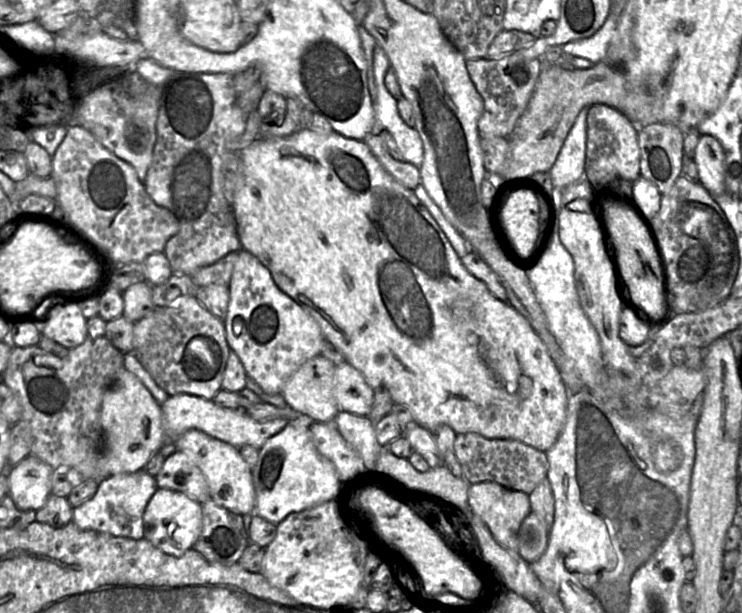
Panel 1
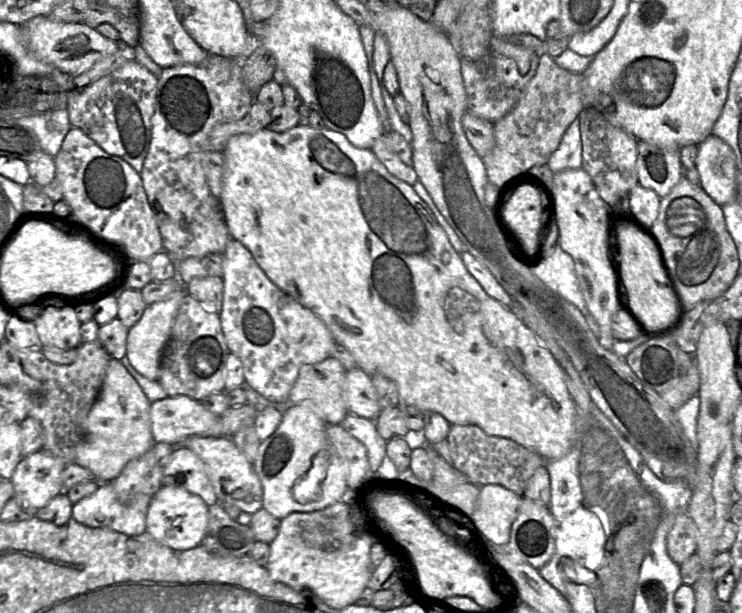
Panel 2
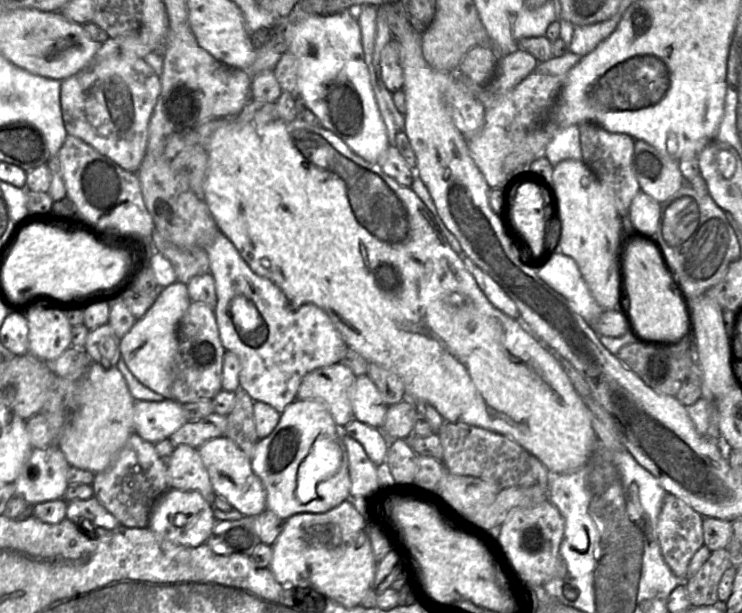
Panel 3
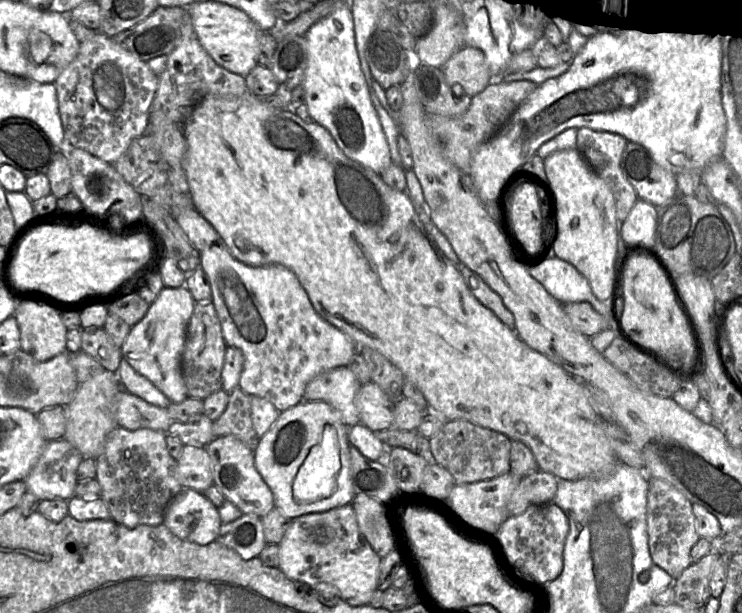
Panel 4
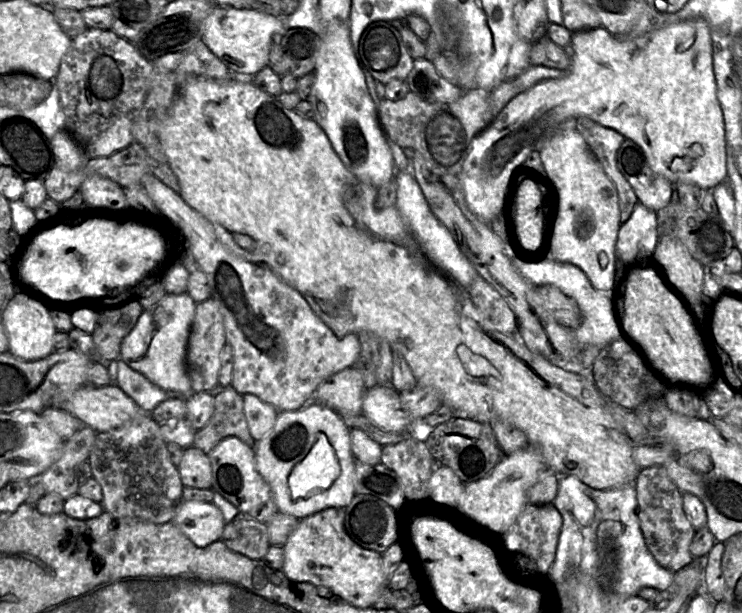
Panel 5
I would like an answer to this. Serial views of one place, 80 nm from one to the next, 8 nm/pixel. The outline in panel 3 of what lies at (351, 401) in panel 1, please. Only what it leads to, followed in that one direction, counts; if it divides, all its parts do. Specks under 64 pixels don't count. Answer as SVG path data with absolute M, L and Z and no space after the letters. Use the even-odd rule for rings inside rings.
M368 375L356 377L352 406L354 419L371 427L382 428L389 406Z

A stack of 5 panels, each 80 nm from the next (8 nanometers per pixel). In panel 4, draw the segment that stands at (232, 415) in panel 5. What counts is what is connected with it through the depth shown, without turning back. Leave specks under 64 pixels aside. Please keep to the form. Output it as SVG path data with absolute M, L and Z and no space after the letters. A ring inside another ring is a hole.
M236 387L229 392L229 401L222 415L213 422L214 438L233 435L250 449L256 449L259 437L251 418L251 396Z

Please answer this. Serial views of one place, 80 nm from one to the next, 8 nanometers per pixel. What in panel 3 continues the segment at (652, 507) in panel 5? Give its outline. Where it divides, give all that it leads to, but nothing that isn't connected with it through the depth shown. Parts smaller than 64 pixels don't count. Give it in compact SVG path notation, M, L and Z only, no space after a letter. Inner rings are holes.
M667 493L664 497L657 523L657 537L666 563L680 579L685 579L692 556L703 546L702 519L697 511L673 494Z

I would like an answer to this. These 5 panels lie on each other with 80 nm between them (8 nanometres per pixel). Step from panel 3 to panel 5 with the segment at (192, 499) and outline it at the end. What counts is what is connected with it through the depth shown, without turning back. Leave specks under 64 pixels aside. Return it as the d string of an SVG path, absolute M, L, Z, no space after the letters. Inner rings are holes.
M184 501L172 521L198 547L206 547L221 539L225 521L214 503Z

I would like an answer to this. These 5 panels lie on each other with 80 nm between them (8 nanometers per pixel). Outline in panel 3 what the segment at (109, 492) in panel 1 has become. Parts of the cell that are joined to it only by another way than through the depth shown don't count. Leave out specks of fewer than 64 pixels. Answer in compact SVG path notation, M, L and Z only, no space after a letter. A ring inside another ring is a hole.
M96 497L68 501L66 518L77 526L115 529L120 522L98 501Z

